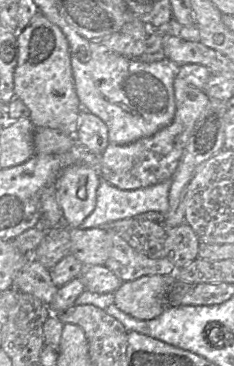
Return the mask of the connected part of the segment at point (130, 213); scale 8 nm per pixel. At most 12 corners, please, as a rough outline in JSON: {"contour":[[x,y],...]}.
{"contour":[[101,178],[79,226],[102,228],[169,210],[172,180],[121,190]]}

